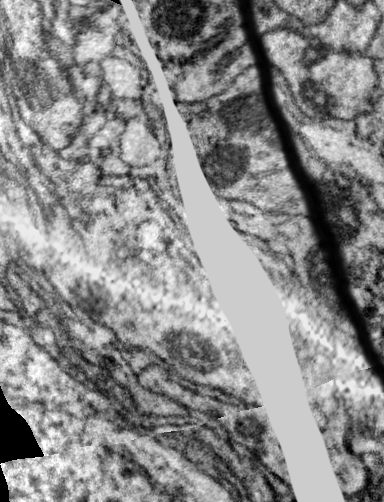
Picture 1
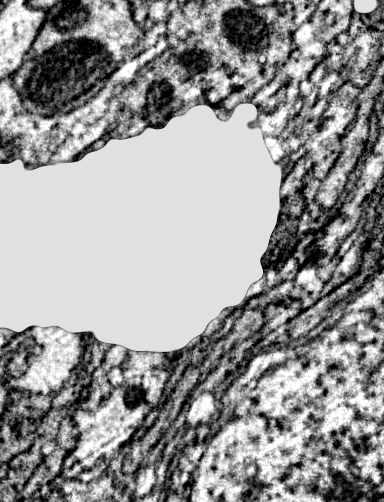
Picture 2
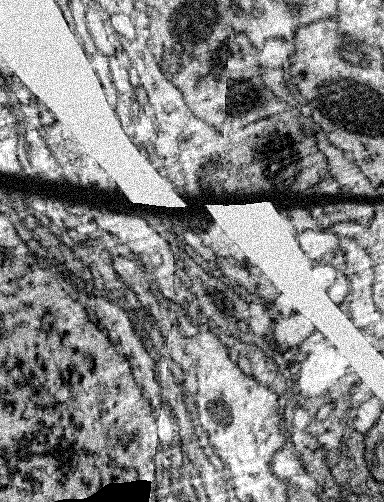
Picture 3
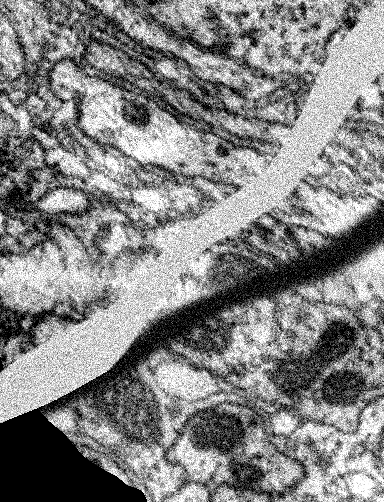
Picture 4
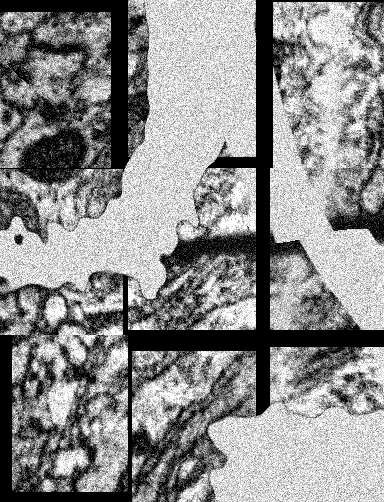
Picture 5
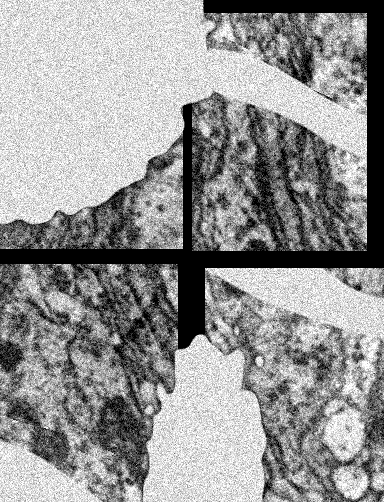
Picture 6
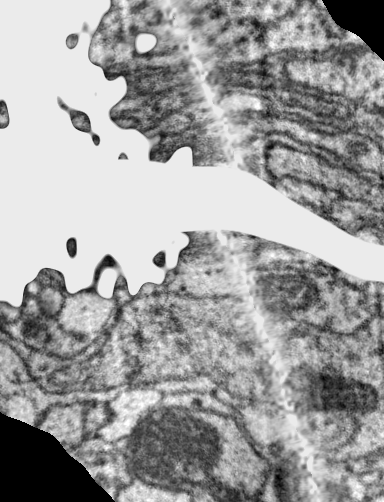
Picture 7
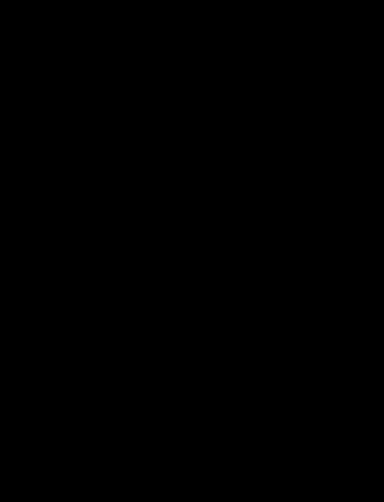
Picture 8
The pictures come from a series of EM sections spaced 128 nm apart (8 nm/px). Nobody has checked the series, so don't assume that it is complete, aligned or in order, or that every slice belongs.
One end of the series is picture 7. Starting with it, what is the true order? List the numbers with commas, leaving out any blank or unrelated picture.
7, 6, 2, 3, 5, 4, 1

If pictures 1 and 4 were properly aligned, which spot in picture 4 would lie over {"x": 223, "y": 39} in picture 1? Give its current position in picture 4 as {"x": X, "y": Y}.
{"x": 378, "y": 446}

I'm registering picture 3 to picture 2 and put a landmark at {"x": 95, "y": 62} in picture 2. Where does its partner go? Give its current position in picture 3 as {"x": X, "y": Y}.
{"x": 338, "y": 102}

